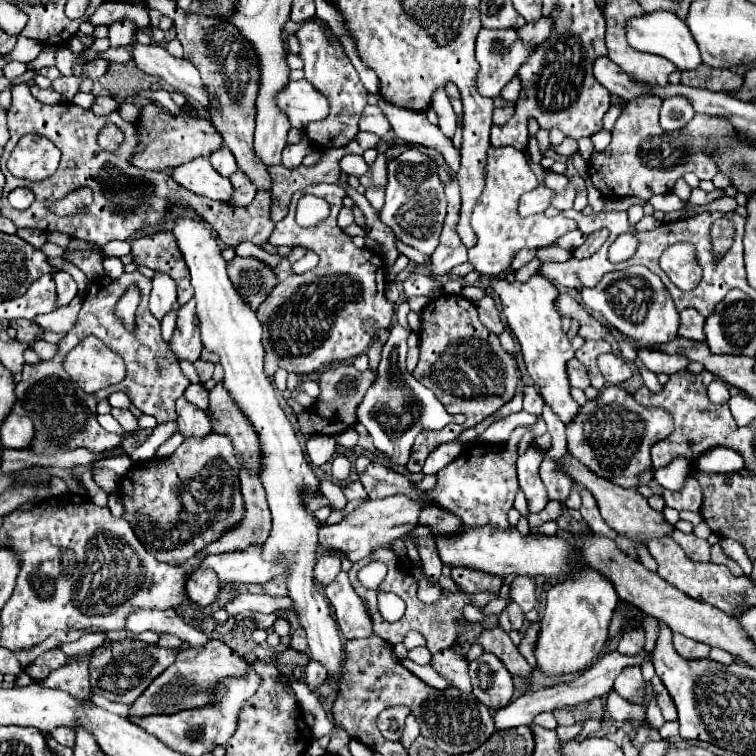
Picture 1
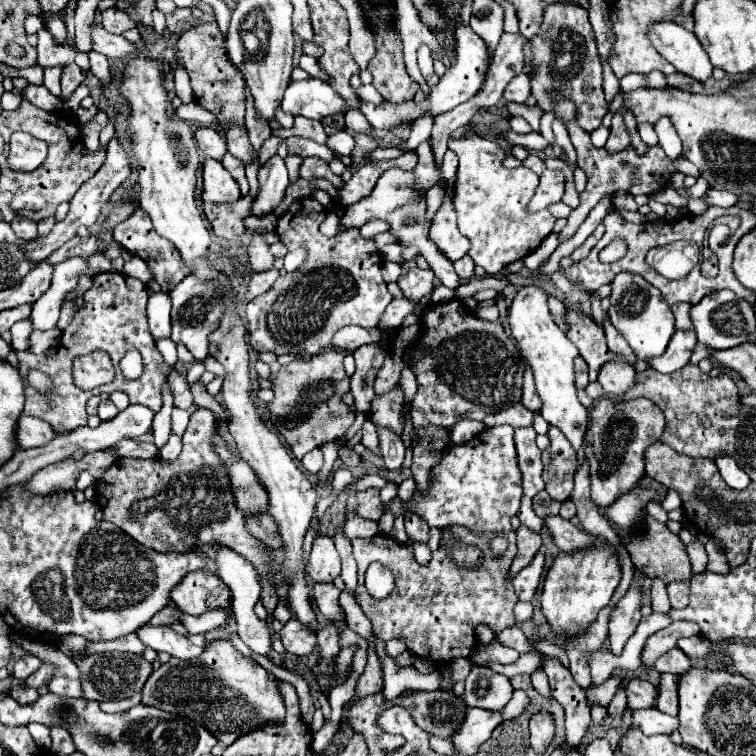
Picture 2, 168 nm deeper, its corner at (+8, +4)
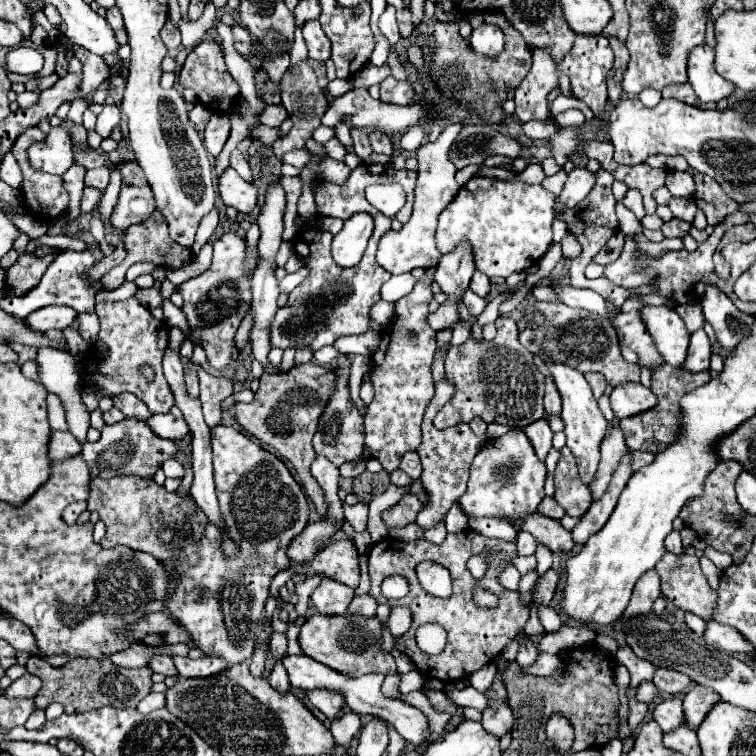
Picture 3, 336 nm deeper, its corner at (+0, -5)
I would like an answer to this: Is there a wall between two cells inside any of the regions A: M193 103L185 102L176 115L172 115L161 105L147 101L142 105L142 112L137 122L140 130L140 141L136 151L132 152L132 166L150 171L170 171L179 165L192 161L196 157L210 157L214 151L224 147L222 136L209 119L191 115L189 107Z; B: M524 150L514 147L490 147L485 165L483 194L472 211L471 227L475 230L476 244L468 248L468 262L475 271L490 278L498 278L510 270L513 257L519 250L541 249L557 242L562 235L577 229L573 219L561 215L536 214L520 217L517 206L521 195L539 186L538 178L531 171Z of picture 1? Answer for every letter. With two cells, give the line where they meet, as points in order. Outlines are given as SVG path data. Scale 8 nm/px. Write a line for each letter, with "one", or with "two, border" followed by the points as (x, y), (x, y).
A: one
B: one

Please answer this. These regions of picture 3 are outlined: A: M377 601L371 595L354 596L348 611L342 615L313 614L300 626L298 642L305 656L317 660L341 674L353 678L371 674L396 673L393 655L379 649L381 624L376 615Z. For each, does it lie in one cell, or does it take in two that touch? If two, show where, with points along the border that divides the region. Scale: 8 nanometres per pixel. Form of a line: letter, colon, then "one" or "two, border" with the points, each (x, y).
A: two, border (348, 611), (365, 617), (375, 615)

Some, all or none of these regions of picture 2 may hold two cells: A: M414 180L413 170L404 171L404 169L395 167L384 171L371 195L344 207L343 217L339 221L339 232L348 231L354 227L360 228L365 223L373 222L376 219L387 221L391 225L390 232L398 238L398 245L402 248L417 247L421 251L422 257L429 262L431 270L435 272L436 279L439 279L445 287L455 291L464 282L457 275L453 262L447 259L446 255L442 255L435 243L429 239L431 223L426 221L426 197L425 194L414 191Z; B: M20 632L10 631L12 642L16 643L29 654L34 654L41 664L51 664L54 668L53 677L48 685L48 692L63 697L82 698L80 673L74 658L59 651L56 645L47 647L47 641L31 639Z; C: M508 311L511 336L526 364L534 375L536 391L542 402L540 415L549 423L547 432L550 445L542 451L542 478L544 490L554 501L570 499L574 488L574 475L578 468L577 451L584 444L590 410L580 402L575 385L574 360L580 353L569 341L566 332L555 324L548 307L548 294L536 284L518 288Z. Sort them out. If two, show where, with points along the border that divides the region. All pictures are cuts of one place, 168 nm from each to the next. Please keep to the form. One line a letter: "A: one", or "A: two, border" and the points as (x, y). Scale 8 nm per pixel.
A: one
B: one
C: two, border (550, 426), (555, 426), (576, 451)

